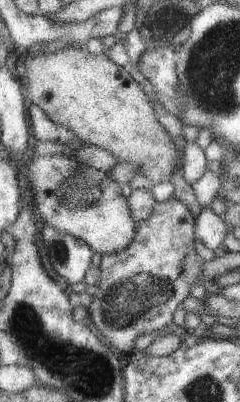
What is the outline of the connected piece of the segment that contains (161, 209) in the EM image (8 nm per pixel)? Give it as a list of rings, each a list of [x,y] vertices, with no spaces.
[[[173,196],[165,202],[157,203],[152,217],[137,224],[135,240],[128,248],[102,256],[99,266],[101,281],[92,290],[92,302],[88,307],[90,322],[106,343],[122,356],[127,357],[135,352],[134,342],[140,334],[148,334],[172,324],[176,308],[190,297],[190,290],[202,279],[204,260],[196,252],[196,224],[196,214]]]

